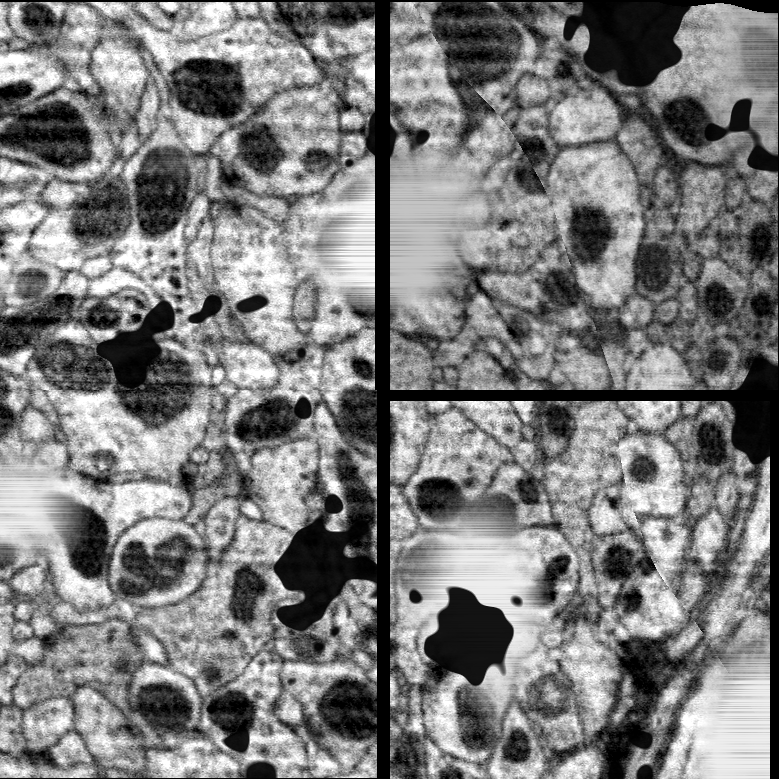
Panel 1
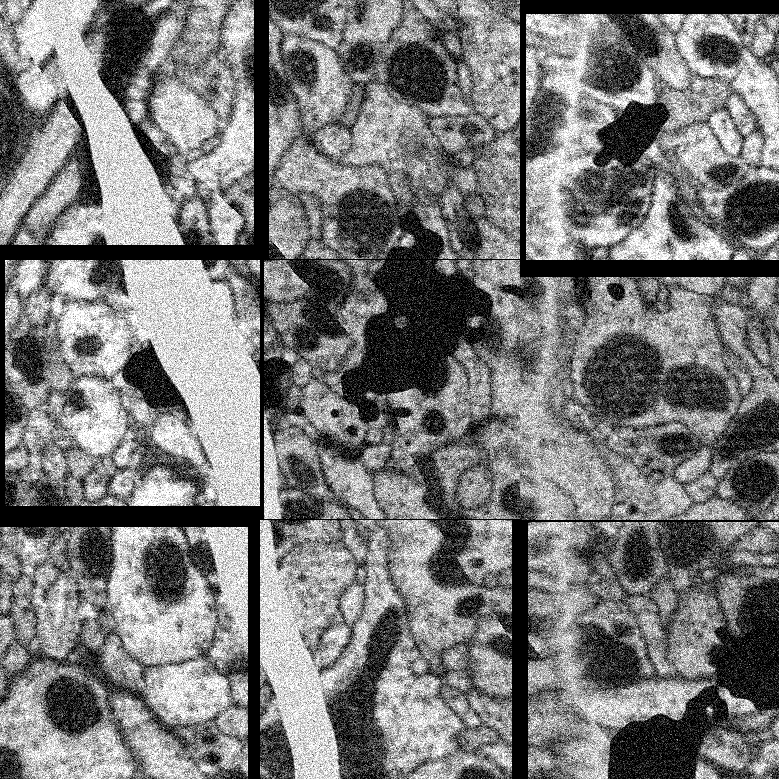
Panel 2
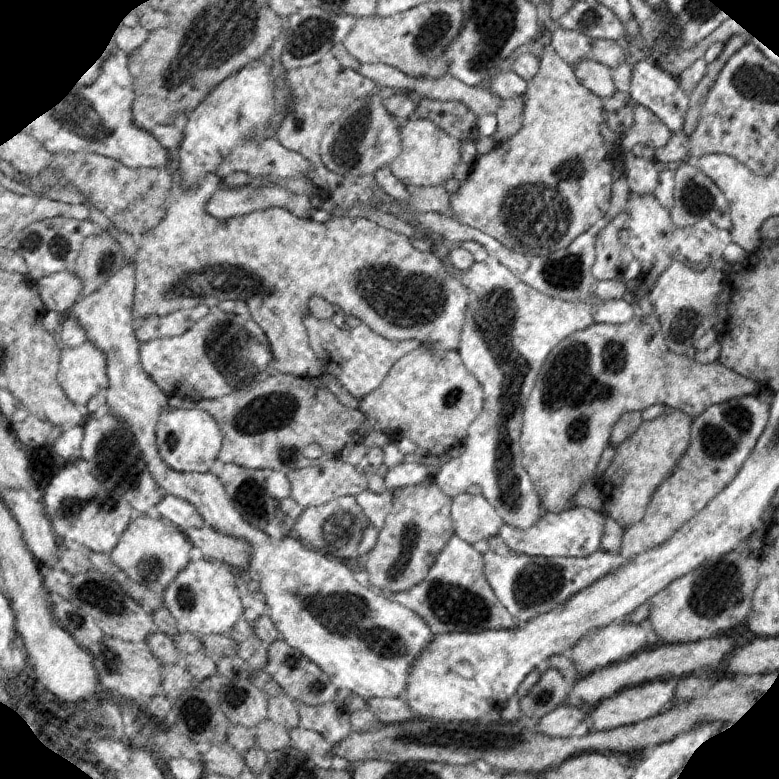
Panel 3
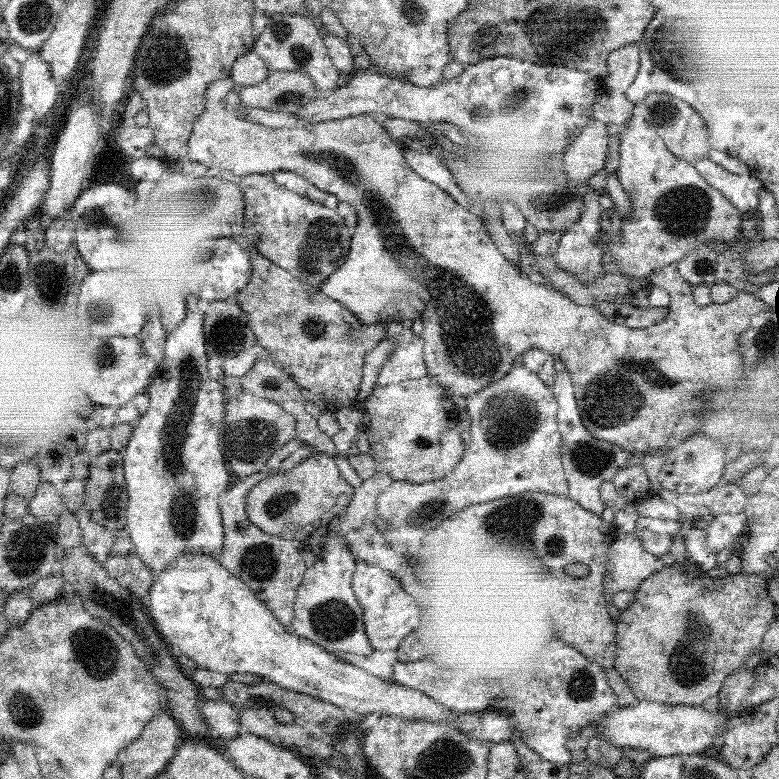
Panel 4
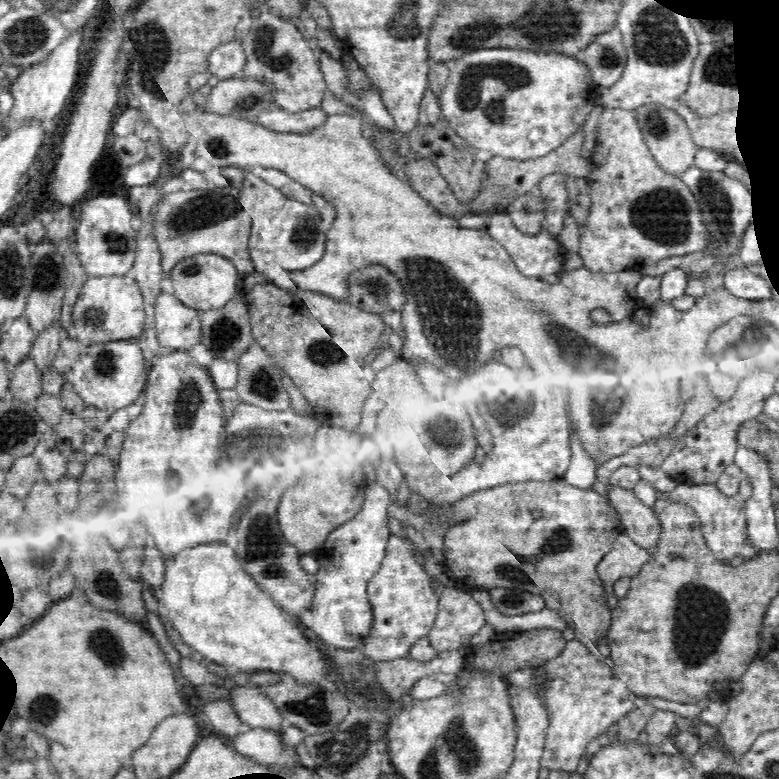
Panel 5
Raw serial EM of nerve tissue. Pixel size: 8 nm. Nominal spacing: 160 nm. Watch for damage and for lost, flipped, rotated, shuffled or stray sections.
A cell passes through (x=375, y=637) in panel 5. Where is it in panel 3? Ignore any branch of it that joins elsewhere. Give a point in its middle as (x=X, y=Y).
(x=575, y=532)

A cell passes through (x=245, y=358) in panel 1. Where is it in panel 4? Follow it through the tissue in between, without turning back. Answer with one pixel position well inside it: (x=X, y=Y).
(x=631, y=385)

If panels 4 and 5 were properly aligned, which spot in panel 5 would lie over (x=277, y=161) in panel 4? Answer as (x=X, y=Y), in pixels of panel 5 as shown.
(x=259, y=153)

